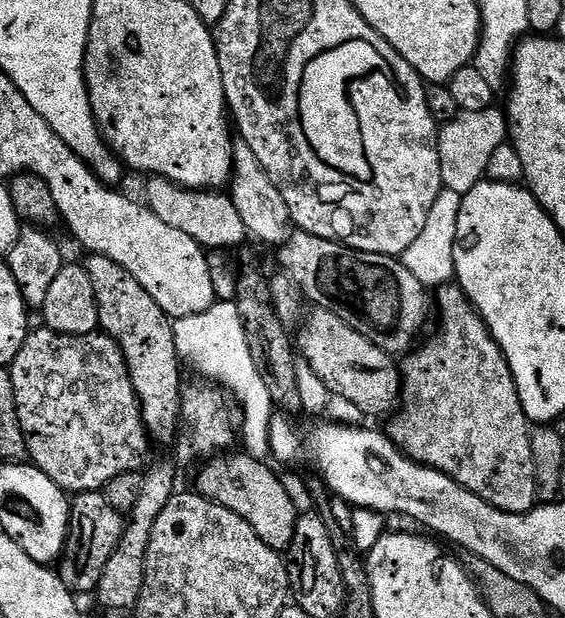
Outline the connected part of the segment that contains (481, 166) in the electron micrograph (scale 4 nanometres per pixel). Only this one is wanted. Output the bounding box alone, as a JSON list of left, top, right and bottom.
[437,107,507,194]

